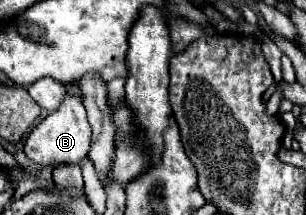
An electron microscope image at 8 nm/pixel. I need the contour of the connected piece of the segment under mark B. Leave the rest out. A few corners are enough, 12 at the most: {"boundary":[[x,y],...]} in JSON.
{"boundary":[[65,96],[23,152],[37,166],[79,164],[91,146],[85,106]]}

